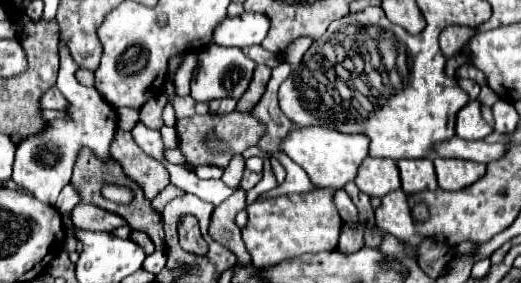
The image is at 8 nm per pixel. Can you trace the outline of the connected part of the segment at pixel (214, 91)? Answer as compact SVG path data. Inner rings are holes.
M209 44L199 54L199 66L191 80L191 96L197 102L209 102L215 98L233 98L239 100L249 88L255 72L255 62L243 54L241 48L223 48L217 44Z

